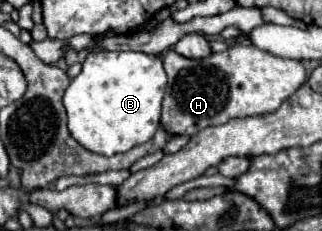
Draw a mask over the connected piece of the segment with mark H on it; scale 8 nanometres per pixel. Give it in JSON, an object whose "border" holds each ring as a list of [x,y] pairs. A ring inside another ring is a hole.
{"border":[[[233,43],[227,51],[203,59],[187,59],[173,49],[163,55],[169,77],[161,127],[169,135],[195,135],[209,125],[223,125],[235,117],[251,117],[275,111],[305,81],[305,67],[295,59],[273,57],[253,45]]]}

